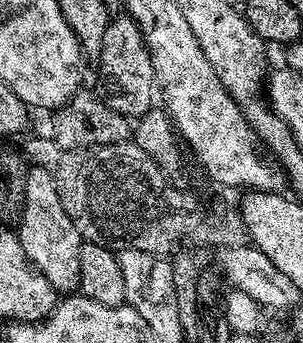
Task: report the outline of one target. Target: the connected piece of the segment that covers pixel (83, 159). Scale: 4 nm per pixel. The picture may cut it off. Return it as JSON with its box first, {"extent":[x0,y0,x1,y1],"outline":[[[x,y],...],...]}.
{"extent":[23,135,247,256],"outline":[[[37,135],[34,139],[29,139],[23,146],[23,154],[30,164],[36,167],[47,169],[47,173],[51,173],[51,177],[55,177],[55,185],[59,189],[59,197],[63,201],[63,209],[67,209],[67,213],[73,218],[75,229],[81,235],[82,240],[87,243],[104,243],[110,249],[128,249],[134,247],[140,251],[146,251],[152,255],[172,256],[182,245],[197,245],[193,243],[217,243],[221,247],[239,247],[246,242],[247,234],[244,224],[241,223],[240,214],[225,215],[220,219],[217,215],[212,215],[195,196],[189,191],[184,191],[181,185],[170,180],[168,174],[162,171],[161,164],[156,163],[151,157],[147,157],[147,153],[143,149],[139,149],[139,145],[132,141],[123,143],[112,143],[111,145],[99,145],[98,147],[76,147],[75,149],[63,149],[52,137],[45,139],[41,135]]]}

